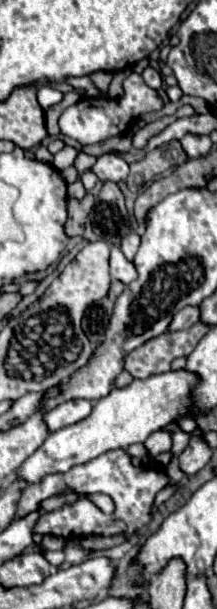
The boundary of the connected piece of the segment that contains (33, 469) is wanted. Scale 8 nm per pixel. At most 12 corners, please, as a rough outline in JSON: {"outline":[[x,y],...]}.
{"outline":[[201,378],[133,380],[51,432],[17,476],[33,484],[197,414]]}

